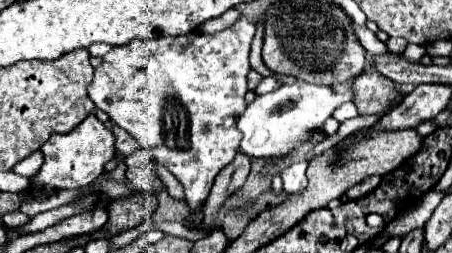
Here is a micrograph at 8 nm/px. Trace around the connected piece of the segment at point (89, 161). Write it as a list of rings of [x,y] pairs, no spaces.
[[[89,114],[75,130],[67,134],[53,134],[41,148],[45,154],[45,164],[39,174],[31,180],[31,192],[35,194],[53,194],[61,188],[83,188],[89,186],[103,170],[105,164],[115,156],[115,138],[111,130],[95,114]]]

